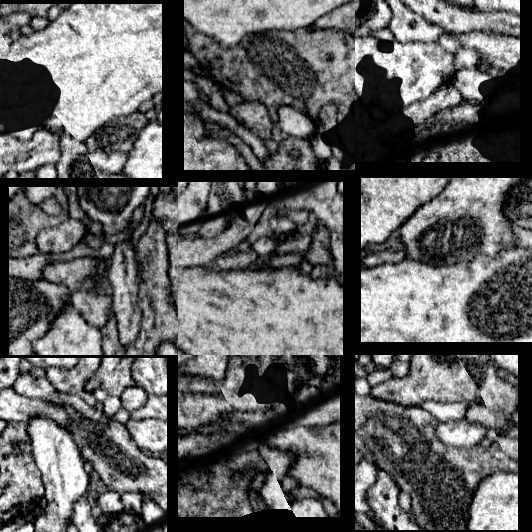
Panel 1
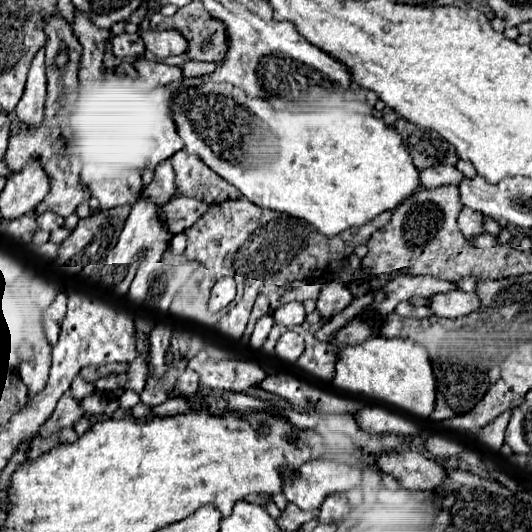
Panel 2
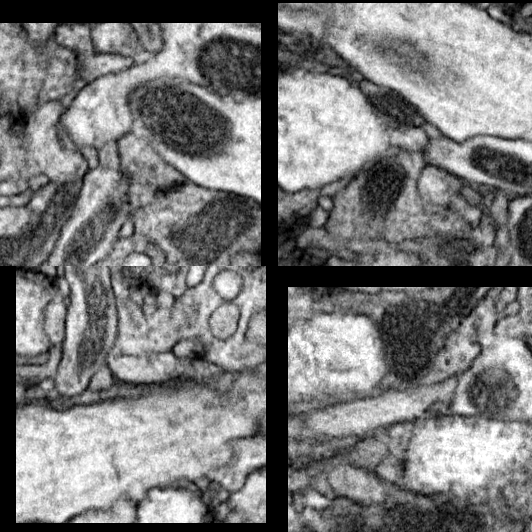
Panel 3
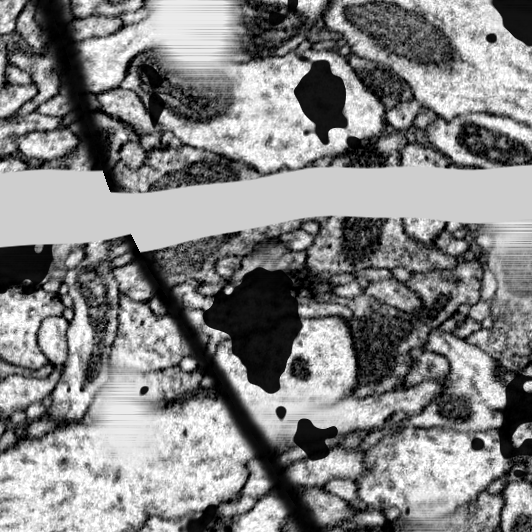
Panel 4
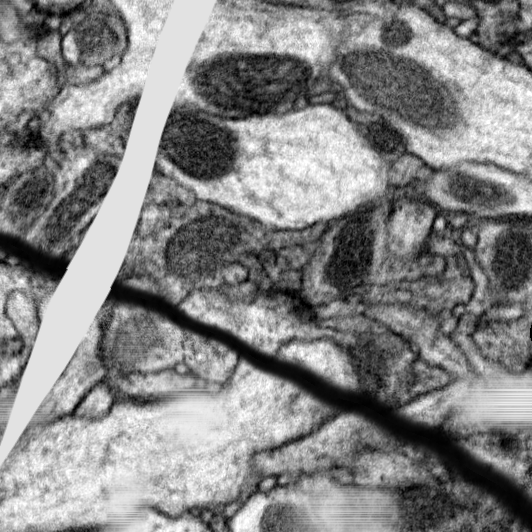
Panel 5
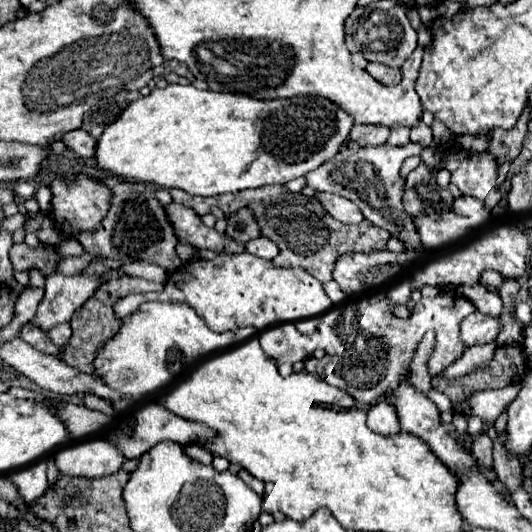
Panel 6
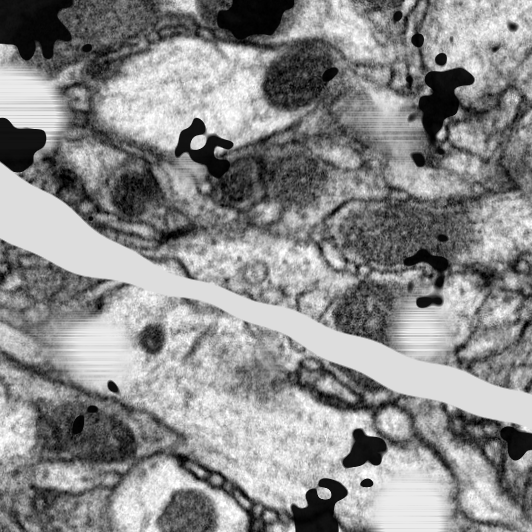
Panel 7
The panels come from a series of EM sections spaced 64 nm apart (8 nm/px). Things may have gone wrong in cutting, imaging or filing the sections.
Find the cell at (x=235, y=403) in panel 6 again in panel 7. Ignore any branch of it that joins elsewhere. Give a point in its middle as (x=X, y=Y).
(x=199, y=371)

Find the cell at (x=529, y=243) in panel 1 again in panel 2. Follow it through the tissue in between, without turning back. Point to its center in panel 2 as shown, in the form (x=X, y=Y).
(x=191, y=69)

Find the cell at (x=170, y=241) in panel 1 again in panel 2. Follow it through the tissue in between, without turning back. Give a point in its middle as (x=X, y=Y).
(x=30, y=110)

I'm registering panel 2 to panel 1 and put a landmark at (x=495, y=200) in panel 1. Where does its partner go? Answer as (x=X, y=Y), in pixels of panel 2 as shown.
(x=250, y=36)

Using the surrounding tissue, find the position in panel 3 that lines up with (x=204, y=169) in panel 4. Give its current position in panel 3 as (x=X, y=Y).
(x=219, y=208)

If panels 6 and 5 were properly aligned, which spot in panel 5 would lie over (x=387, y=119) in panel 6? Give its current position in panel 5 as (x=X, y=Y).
(x=85, y=119)

